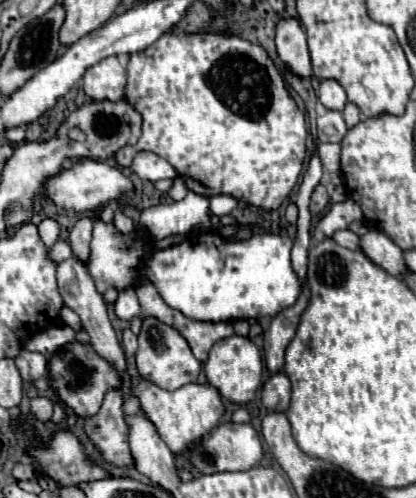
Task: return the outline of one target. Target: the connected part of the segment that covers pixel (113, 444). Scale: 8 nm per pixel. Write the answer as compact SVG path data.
M120 389L108 391L102 409L84 421L84 433L100 451L100 457L116 467L134 467L130 453L128 431L130 425L124 415L124 393Z

